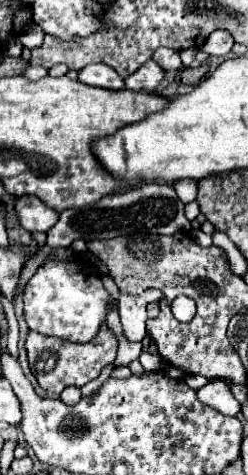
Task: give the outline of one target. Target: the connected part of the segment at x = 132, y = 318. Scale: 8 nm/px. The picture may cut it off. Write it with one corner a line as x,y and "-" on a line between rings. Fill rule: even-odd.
148,289
141,295
118,293
118,313
128,341
142,341
146,337
146,307
151,301
159,301
162,297
159,289

